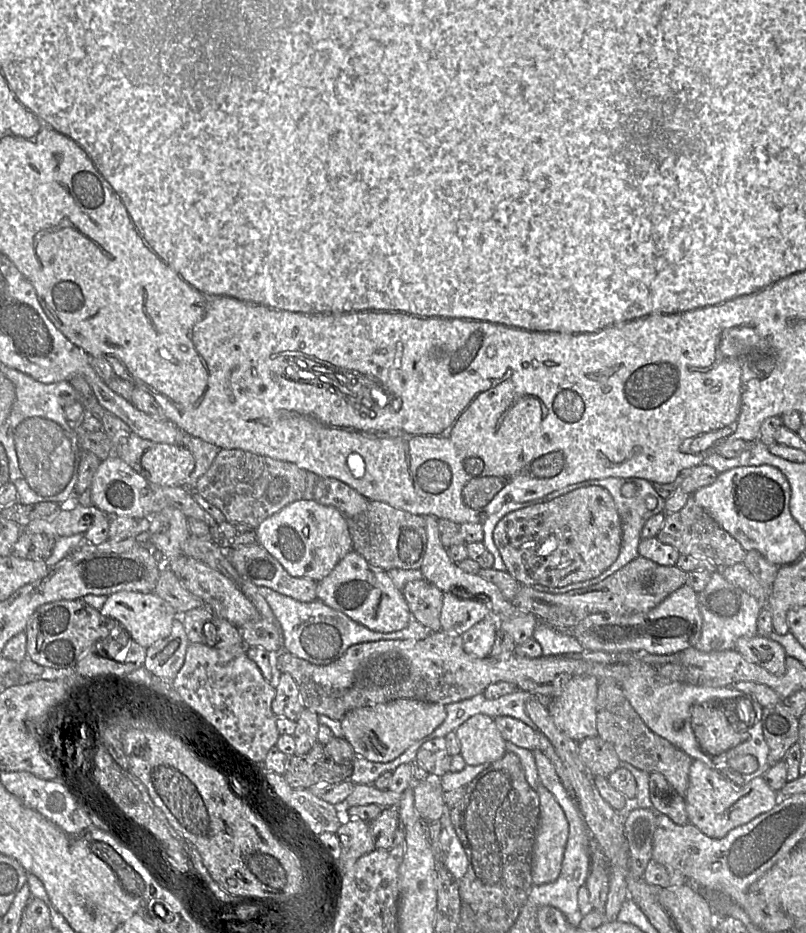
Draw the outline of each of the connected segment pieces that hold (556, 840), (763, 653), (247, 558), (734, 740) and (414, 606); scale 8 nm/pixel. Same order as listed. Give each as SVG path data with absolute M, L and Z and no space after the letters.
M541 783L536 788L540 801L540 825L532 859L533 885L558 879L569 837L569 822L556 797Z
M742 636L737 639L734 649L748 662L757 664L772 674L785 673L785 649L767 636Z
M257 542L228 550L229 560L240 576L259 587L270 588L299 602L317 599L318 582L291 576L284 567Z
M706 705L691 708L691 726L705 754L724 753L748 739L747 726L739 721L739 715L726 714Z
M421 579L406 583L401 593L412 619L421 623L430 633L441 631L440 614L444 592Z

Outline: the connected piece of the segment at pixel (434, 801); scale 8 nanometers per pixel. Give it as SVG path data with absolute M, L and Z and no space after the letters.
M429 774L421 782L414 782L414 806L424 821L440 820L447 806L443 798L441 777Z

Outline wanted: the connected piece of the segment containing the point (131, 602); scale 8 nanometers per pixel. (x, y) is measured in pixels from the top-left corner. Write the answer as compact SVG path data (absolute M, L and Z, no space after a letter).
M120 591L113 593L107 596L99 612L105 617L116 620L133 641L146 649L169 636L173 621L178 617L175 609L153 592Z

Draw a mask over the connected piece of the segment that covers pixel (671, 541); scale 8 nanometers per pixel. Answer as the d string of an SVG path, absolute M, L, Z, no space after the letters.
M692 495L679 511L666 514L663 526L656 538L662 543L673 546L680 555L708 559L718 568L743 562L747 553L732 535L695 502Z

